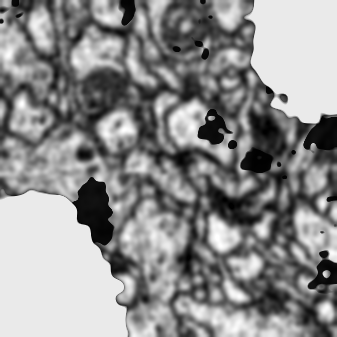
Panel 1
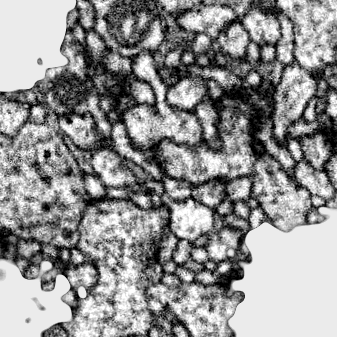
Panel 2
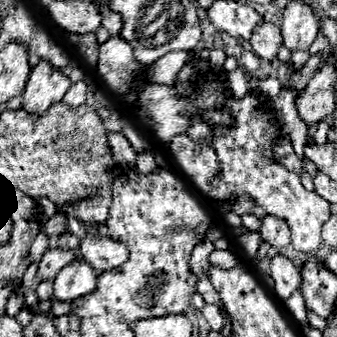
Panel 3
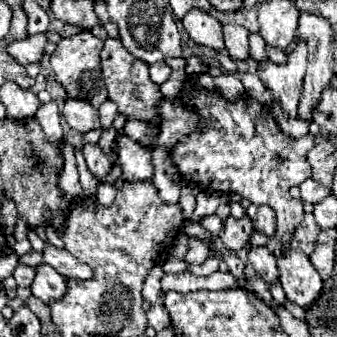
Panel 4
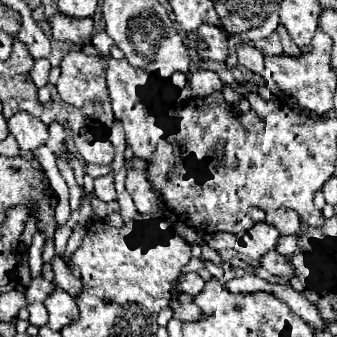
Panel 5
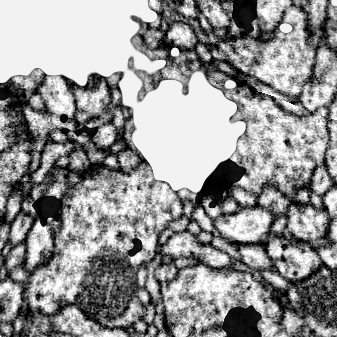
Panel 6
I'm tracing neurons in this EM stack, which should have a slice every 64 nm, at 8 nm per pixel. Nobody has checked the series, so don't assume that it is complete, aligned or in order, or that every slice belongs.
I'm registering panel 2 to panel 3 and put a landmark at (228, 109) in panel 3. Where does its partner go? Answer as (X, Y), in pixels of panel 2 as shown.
(204, 104)

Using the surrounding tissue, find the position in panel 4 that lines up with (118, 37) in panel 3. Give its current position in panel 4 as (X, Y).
(118, 39)

